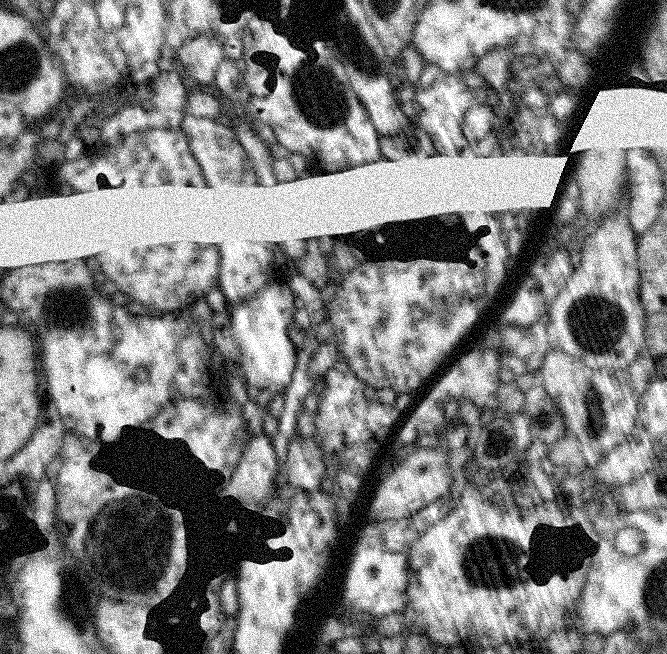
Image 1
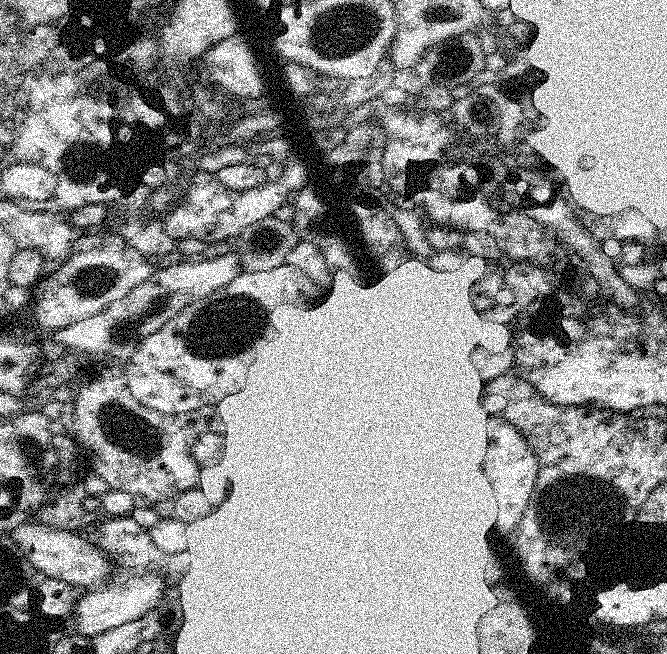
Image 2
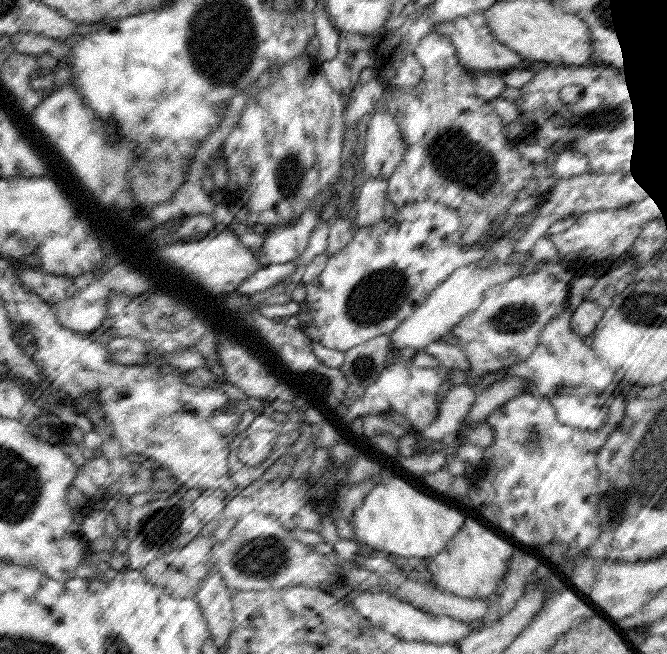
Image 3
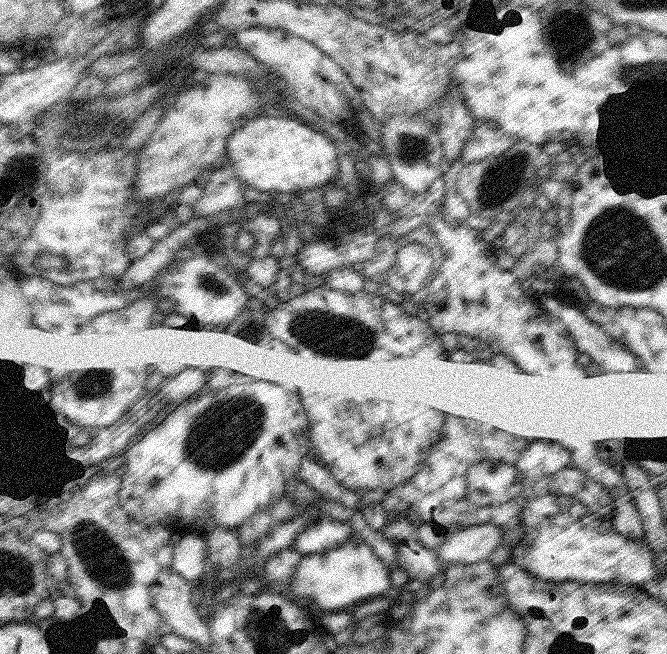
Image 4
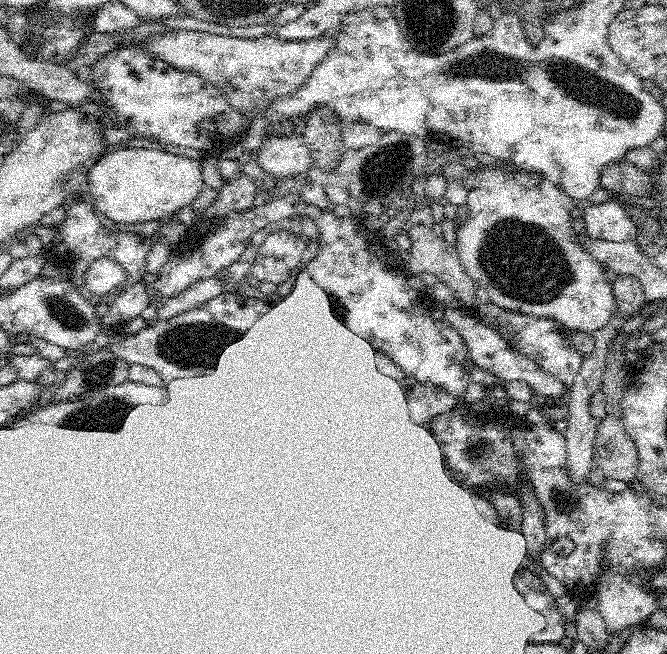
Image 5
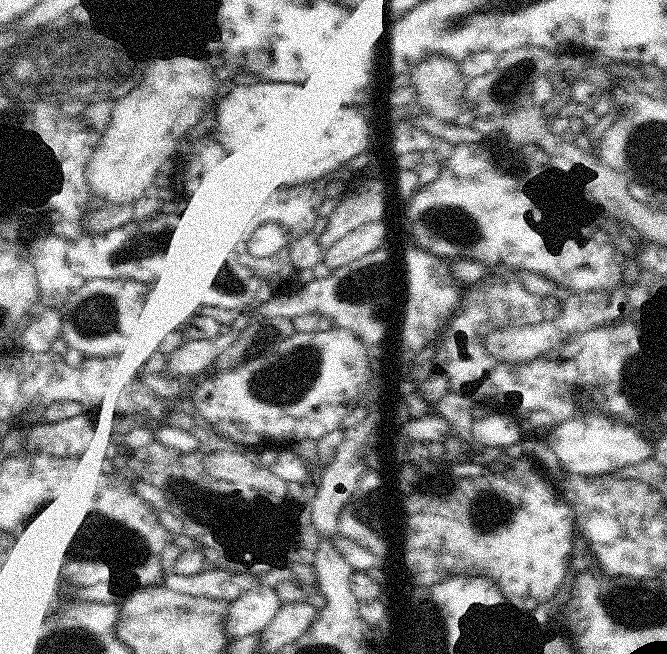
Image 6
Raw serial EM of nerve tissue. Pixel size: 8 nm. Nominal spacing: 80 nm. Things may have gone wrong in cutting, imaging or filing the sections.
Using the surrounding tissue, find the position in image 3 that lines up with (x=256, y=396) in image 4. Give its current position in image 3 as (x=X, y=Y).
(x=351, y=333)

